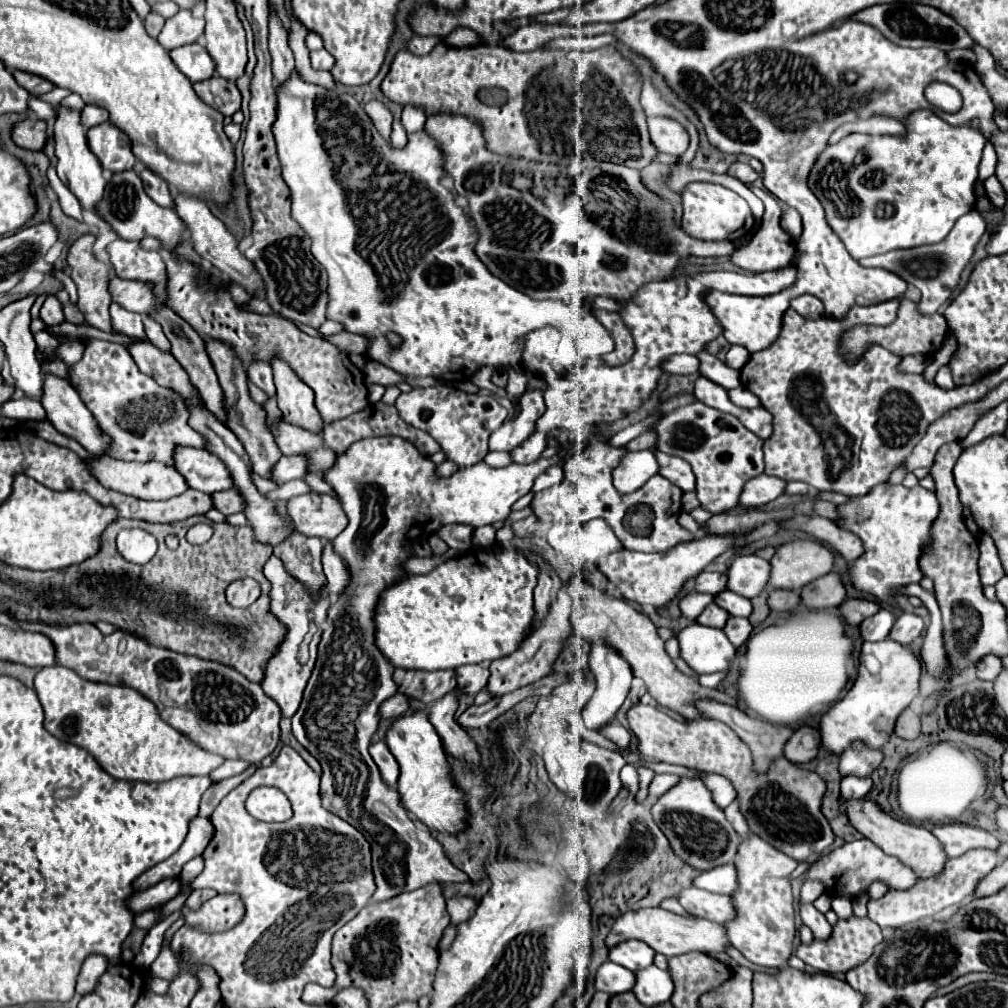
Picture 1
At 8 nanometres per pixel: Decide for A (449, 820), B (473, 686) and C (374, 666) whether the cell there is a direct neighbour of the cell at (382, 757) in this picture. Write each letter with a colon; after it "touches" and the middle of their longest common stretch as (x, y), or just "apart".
A: touches (394, 758)
B: apart
C: touches (377, 767)

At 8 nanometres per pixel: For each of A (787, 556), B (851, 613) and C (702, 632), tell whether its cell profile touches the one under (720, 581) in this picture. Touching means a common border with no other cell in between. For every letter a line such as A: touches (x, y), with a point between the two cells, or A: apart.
A: apart
B: apart
C: apart

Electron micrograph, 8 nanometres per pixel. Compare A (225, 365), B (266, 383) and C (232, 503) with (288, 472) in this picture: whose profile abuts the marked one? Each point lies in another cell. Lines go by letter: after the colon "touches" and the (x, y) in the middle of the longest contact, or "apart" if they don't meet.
A: touches (272, 466)
B: apart
C: apart

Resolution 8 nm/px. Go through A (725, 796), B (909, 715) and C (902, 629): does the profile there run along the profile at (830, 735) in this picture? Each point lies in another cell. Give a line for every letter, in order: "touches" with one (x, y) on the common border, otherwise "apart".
A: apart
B: touches (898, 717)
C: touches (898, 642)

